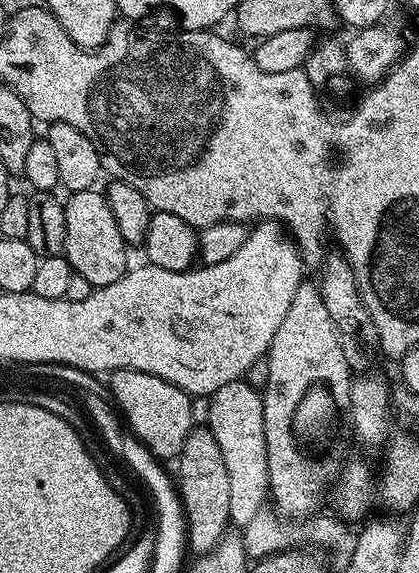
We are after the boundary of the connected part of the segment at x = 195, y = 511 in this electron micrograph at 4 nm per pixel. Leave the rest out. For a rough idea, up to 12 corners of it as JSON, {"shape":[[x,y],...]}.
{"shape":[[193,428],[177,489],[187,544],[208,554],[228,533],[229,473],[214,434]]}

